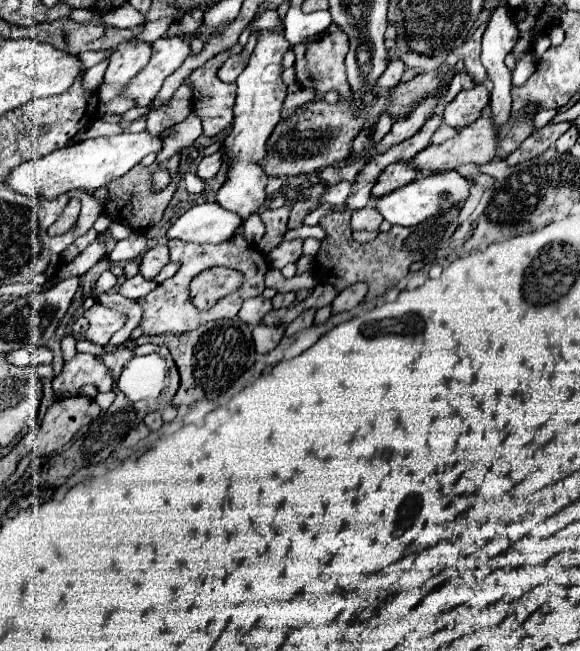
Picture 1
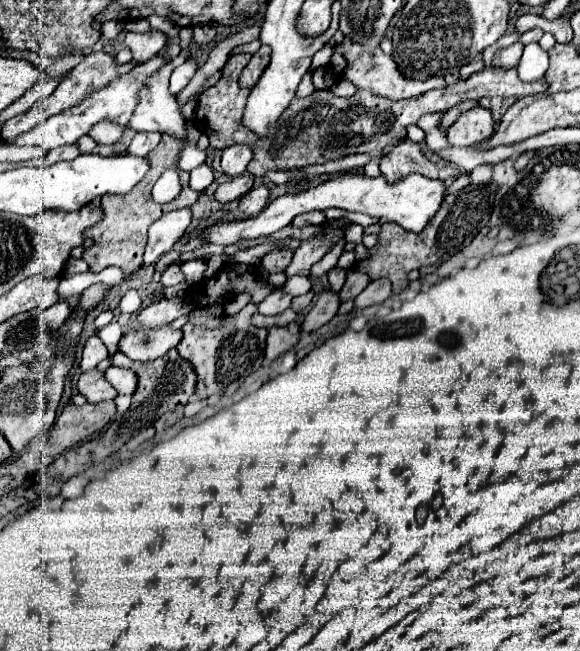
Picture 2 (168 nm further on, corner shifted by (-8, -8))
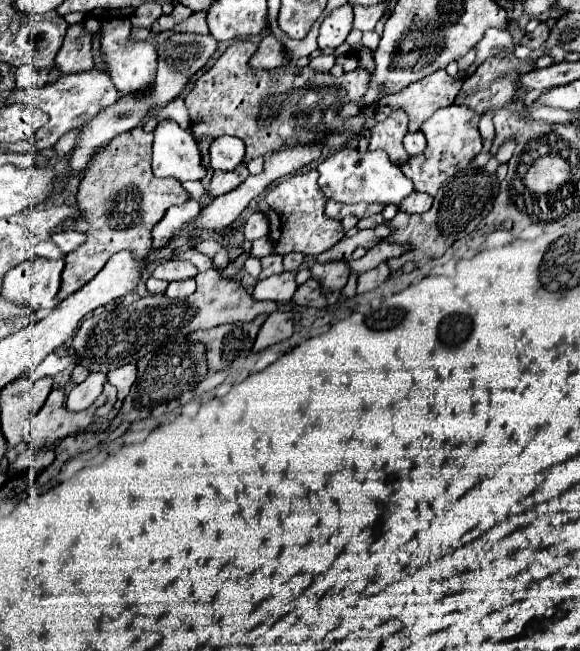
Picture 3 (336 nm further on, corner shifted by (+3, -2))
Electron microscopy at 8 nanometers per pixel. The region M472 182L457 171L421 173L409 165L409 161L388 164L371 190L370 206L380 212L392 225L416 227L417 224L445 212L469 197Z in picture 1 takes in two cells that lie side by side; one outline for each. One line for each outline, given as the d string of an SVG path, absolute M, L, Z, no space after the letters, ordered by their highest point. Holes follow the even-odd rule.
M400 161L388 164L387 168L381 172L374 187L371 190L371 199L379 198L396 188L402 188L406 184L415 180L421 174L415 167L409 165L409 161Z
M457 171L424 172L417 175L416 179L406 186L396 188L393 192L379 196L379 198L371 199L369 205L378 210L384 220L392 225L416 227L417 224L437 216L440 212L445 212L445 210L457 206L460 202L466 201L469 197L471 184L470 180Z

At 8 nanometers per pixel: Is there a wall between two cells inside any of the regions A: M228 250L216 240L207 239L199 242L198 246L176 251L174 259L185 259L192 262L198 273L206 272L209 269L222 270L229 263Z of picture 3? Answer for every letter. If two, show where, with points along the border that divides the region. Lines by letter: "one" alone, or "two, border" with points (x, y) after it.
A: two, border (193, 248), (207, 255), (213, 261), (216, 268)

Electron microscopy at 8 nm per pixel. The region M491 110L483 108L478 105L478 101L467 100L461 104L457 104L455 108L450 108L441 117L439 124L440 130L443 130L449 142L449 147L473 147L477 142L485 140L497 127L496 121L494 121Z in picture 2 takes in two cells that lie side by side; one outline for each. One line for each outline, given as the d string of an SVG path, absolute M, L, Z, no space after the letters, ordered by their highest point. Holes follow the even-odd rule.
M467 100L461 104L457 104L455 108L450 108L450 110L447 110L443 113L443 117L441 117L441 122L439 124L440 130L443 130L444 132L448 131L451 124L454 124L454 121L456 121L456 119L461 116L463 112L466 112L470 110L470 108L474 108L474 106L477 105L478 101Z
M477 105L463 112L445 132L449 147L473 147L495 132L497 123L490 111Z

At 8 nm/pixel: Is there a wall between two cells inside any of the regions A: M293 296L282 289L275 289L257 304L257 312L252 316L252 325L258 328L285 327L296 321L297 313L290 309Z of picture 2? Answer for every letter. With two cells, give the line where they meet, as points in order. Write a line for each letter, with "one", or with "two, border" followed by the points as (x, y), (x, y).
A: two, border (289, 307), (274, 315), (261, 315), (257, 312)

